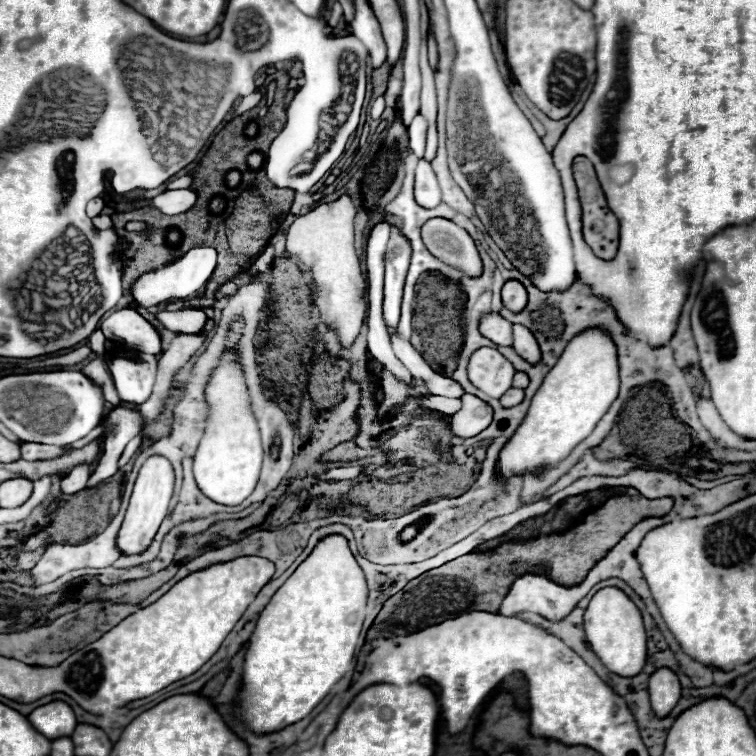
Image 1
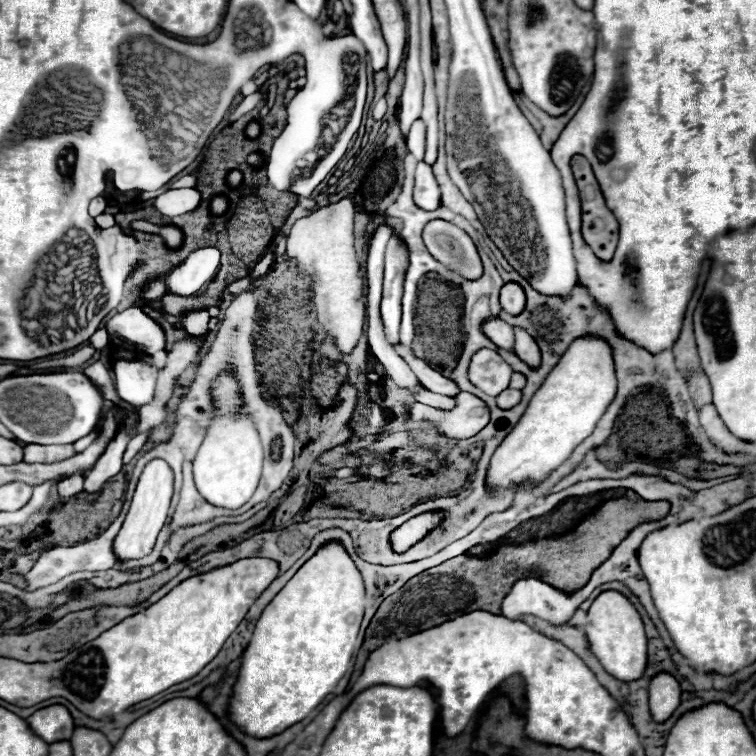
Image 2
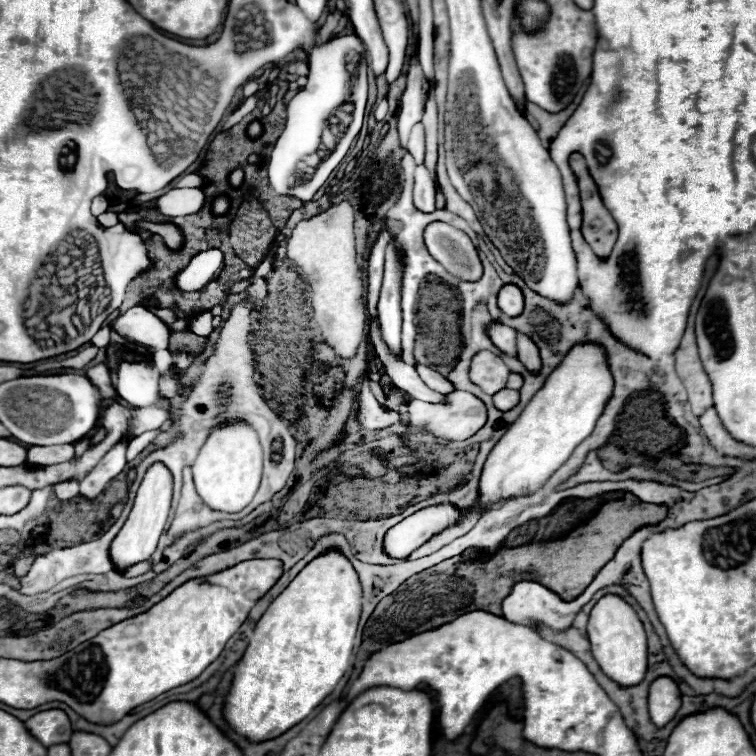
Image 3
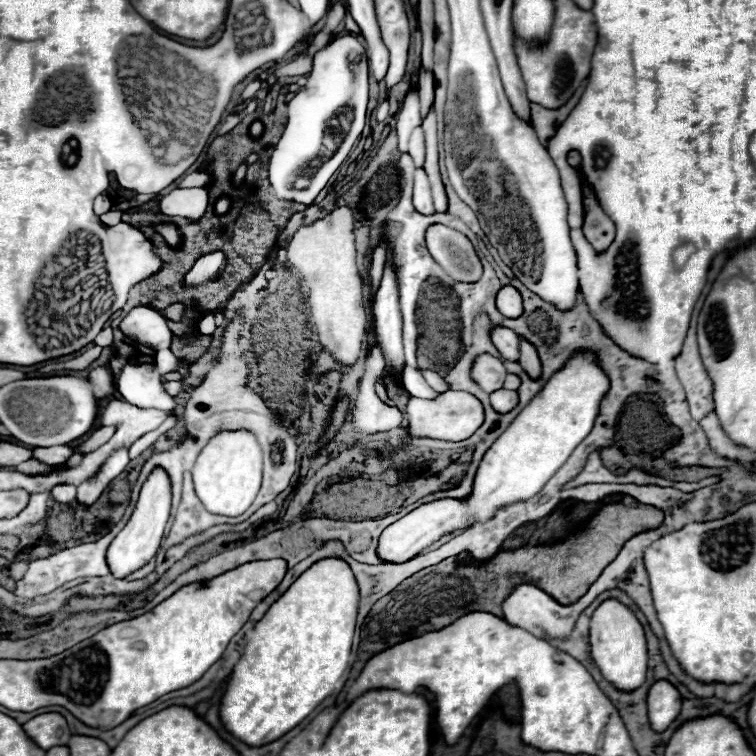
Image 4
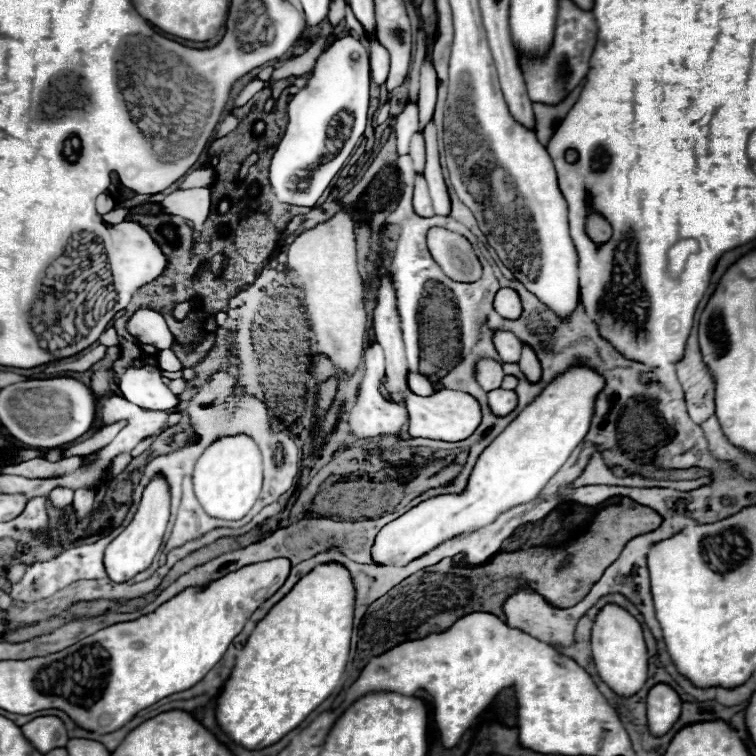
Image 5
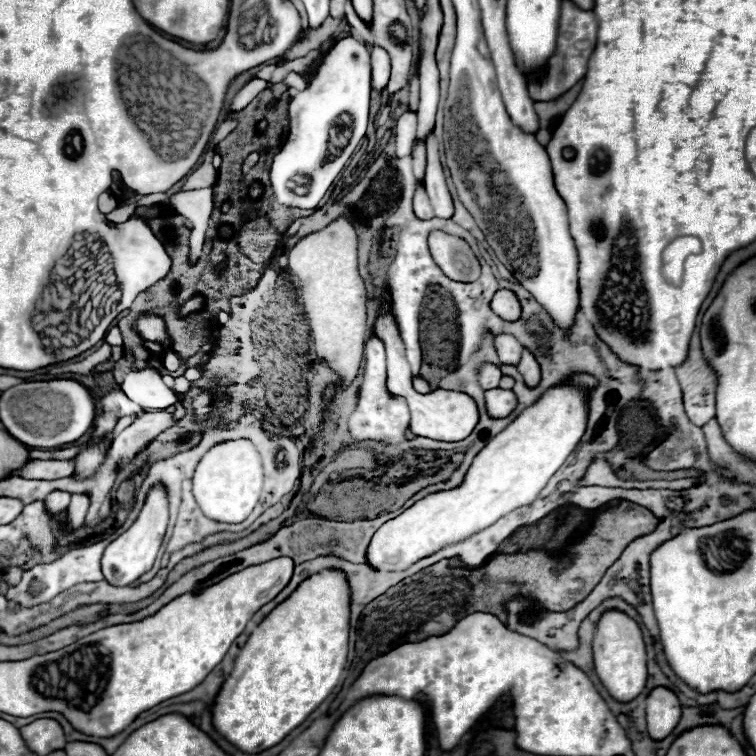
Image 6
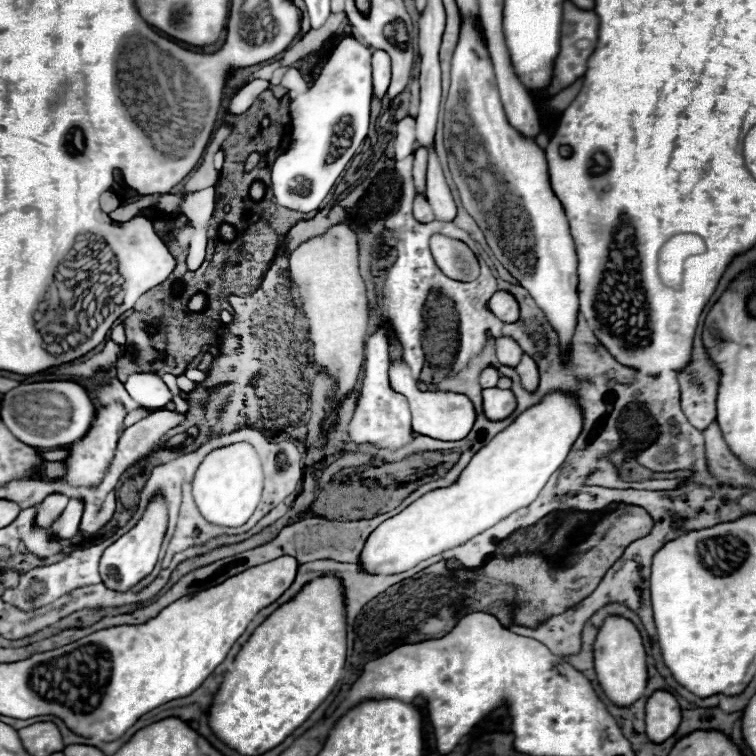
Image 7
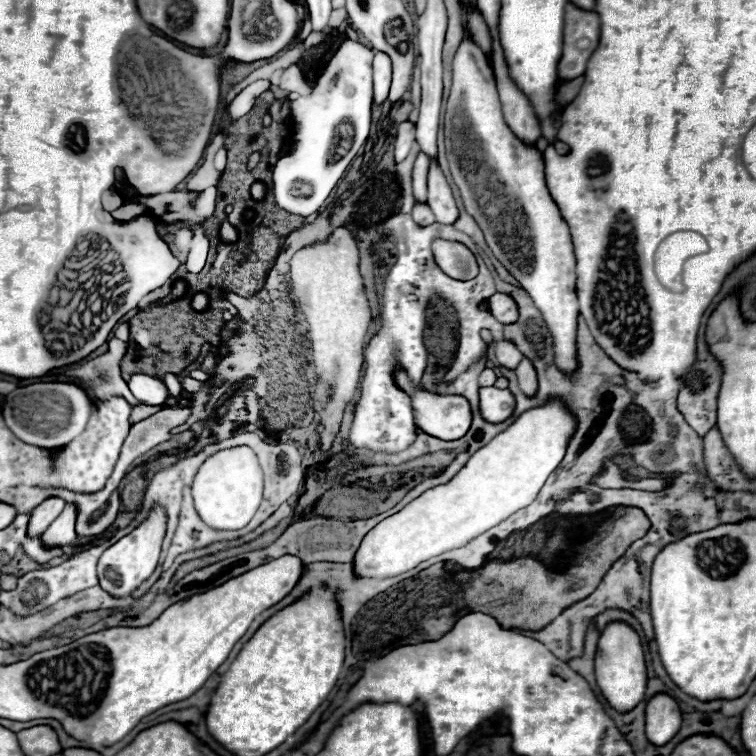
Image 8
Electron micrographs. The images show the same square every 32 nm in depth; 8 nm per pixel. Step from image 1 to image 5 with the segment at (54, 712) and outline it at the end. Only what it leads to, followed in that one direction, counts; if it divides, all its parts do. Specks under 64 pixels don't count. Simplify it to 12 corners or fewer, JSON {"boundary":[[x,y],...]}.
{"boundary":[[38,716],[24,724],[30,744],[44,754],[68,744],[58,716]]}

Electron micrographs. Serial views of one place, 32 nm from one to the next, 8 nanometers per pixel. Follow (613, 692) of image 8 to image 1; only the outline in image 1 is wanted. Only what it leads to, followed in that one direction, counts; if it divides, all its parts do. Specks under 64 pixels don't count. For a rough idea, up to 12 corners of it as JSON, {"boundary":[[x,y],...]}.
{"boundary":[[600,588],[586,612],[588,642],[602,664],[636,676],[646,630],[636,604]]}

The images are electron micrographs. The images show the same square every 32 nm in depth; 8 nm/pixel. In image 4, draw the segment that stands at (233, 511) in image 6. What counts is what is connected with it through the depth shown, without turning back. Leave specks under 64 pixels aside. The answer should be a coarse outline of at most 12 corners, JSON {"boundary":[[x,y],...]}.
{"boundary":[[248,430],[210,438],[192,468],[202,504],[242,514],[262,484]]}

